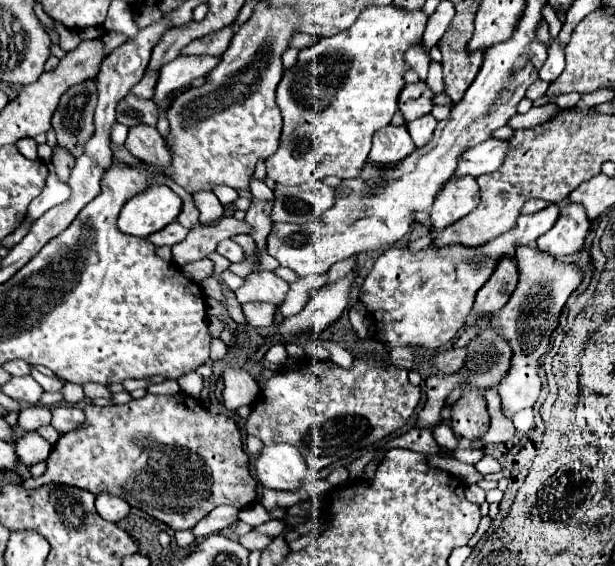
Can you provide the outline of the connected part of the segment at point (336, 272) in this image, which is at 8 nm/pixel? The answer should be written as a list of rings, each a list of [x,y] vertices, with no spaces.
[[[354,254],[351,257],[334,264],[327,272],[328,280],[326,284],[332,284],[332,282],[346,276],[346,274],[354,268],[358,258],[357,256],[358,254]]]

